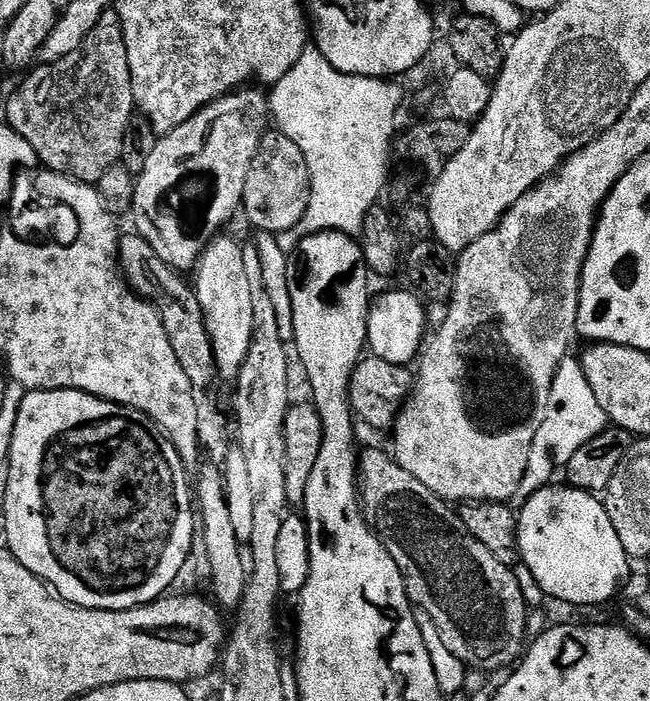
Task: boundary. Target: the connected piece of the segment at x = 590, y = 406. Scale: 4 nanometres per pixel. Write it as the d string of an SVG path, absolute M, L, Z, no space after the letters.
M574 356L564 357L550 386L547 406L543 408L539 428L535 432L528 456L527 468L518 485L518 494L528 497L545 487L558 465L565 466L580 447L603 433L609 425L608 415L598 402L589 380L585 376L583 363Z

